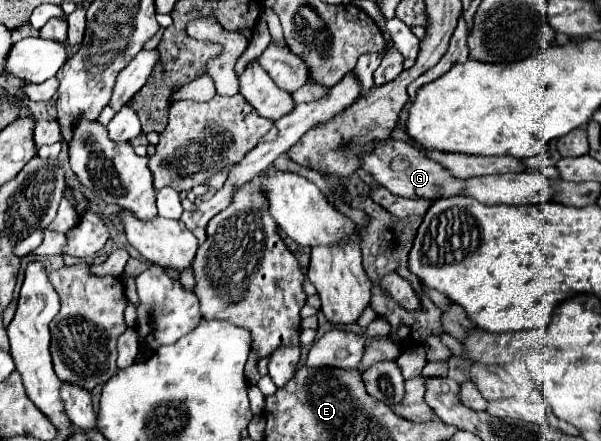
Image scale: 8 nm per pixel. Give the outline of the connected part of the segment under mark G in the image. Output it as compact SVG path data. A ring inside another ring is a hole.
M390 139L390 141L378 143L372 153L362 155L362 169L372 173L372 177L382 187L388 187L392 193L396 193L400 197L408 197L408 199L436 201L436 199L442 199L442 197L462 195L464 189L466 189L460 179L456 179L452 173L448 173L448 169L444 169L440 163L432 161L430 157L426 157L422 151L408 145L406 141ZM394 159L396 159L396 171L390 167Z

